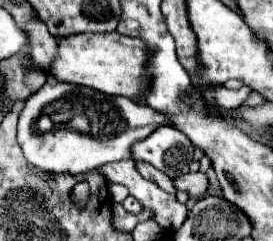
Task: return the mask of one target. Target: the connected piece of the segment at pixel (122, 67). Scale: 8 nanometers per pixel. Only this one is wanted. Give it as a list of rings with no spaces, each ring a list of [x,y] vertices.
[[[117,32],[109,34],[73,34],[59,38],[59,58],[53,62],[51,76],[61,82],[87,86],[111,96],[127,96],[133,100],[141,98],[141,86],[145,86],[145,62],[149,46],[141,38],[123,36]]]

